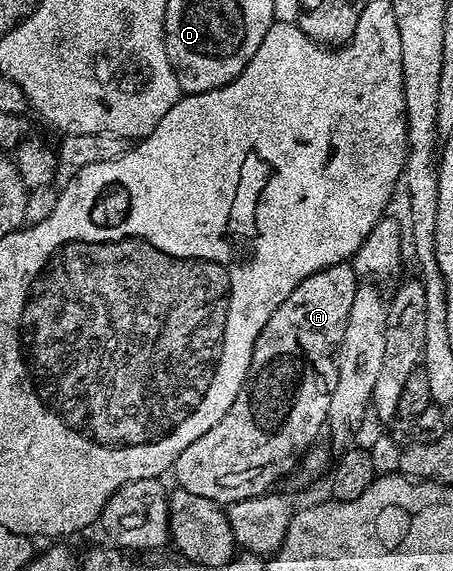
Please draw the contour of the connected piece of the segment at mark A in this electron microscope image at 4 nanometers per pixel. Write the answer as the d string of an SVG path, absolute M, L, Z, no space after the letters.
M345 263L334 267L326 267L306 279L302 279L302 283L298 283L298 287L294 287L294 291L290 291L290 295L286 295L286 303L282 303L282 307L278 307L278 311L274 311L274 315L270 315L270 323L266 323L266 327L262 327L262 331L254 343L254 355L250 359L248 378L244 381L242 391L238 391L238 399L234 399L230 411L226 411L226 415L222 415L222 419L218 423L214 423L214 427L210 427L210 431L206 431L206 435L198 435L198 439L194 439L194 443L190 443L190 447L186 447L186 451L182 451L182 455L178 455L174 466L174 474L176 473L175 484L179 488L185 489L190 495L202 495L202 499L210 499L221 507L227 507L242 499L263 497L275 486L272 485L275 481L282 480L288 472L289 476L299 466L304 454L313 445L317 444L319 437L316 436L319 435L320 429L322 433L328 419L330 399L334 387L338 383L336 363L340 344L346 335L346 319L350 319L350 306L354 303L357 284L358 278L355 268L351 264Z

